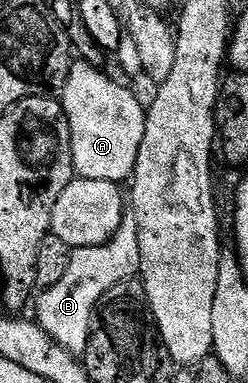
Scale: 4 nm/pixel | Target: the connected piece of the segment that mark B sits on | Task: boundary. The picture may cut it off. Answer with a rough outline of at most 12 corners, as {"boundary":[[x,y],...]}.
{"boundary":[[132,214],[78,248],[37,300],[36,323],[74,354],[89,348],[101,297],[141,270]]}

